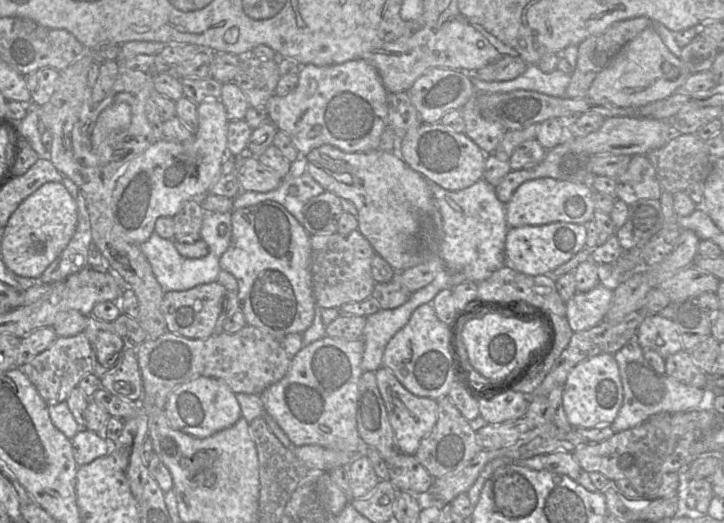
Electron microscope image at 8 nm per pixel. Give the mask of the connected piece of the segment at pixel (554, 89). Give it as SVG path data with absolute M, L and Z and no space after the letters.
M527 65L523 74L508 81L482 81L470 75L477 92L503 93L514 90L530 90L549 96L564 97L571 74L560 70L544 72L537 65Z

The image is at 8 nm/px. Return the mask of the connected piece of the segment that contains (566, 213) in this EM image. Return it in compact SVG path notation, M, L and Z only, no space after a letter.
M539 178L526 181L513 193L506 203L506 220L510 227L525 225L545 225L555 222L584 225L592 221L596 210L593 200L594 190L587 184Z

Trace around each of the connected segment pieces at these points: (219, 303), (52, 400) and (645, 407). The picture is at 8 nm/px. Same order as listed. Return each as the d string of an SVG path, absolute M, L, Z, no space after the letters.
M217 282L198 285L185 291L165 292L161 303L167 331L190 339L207 339L217 332L217 320L222 313L227 291Z
M82 333L58 337L46 350L22 365L20 369L35 386L43 400L51 406L65 402L80 380L84 376L92 374L95 362L92 343Z
M633 336L613 356L619 367L623 387L623 404L610 425L616 433L635 428L657 414L684 412L699 408L704 389L659 374L645 359L643 348L636 336Z

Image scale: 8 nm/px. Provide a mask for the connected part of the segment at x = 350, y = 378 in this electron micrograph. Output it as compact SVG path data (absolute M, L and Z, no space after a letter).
M324 336L303 347L292 356L285 376L261 393L265 414L271 417L295 446L318 445L326 448L366 455L368 446L357 429L358 381L364 370L361 365L364 343Z

